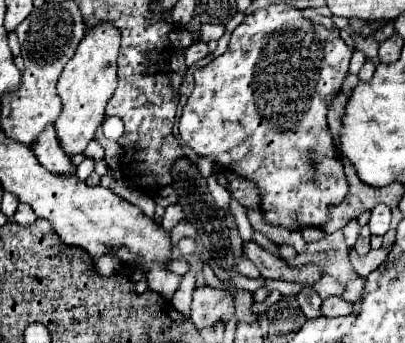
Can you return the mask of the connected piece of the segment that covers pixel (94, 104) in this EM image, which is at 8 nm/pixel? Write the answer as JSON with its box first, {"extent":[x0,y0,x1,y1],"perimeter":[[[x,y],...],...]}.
{"extent":[55,23,121,155],"perimeter":[[[99,23],[97,27],[91,27],[57,81],[57,93],[63,101],[63,113],[55,121],[55,129],[57,139],[61,141],[67,155],[83,153],[105,119],[107,101],[117,87],[119,37],[121,33],[117,31],[117,27],[113,27],[113,23]]]}

